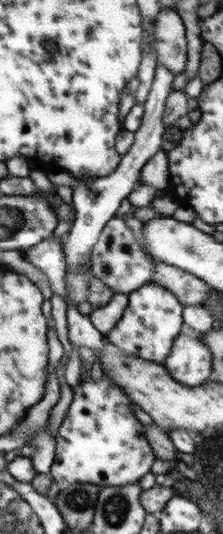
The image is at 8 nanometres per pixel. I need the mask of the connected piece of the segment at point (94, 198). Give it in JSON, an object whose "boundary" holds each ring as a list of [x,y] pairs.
{"boundary":[[[157,65],[152,88],[147,96],[147,101],[143,103],[144,114],[142,125],[135,132],[134,142],[128,152],[124,154],[123,161],[118,168],[114,169],[108,176],[96,177],[90,184],[81,184],[78,177],[70,174],[69,171],[59,170],[55,173],[49,173],[48,178],[55,184],[65,184],[73,189],[73,207],[75,210],[75,219],[67,232],[67,239],[63,244],[64,261],[66,261],[66,293],[68,301],[76,303],[84,297],[89,290],[90,284],[90,264],[91,251],[96,241],[102,236],[104,225],[115,217],[120,202],[127,198],[136,188],[142,167],[161,150],[163,134],[166,130],[162,122],[162,113],[165,109],[165,102],[171,93],[171,84],[176,74],[164,65]]]}

